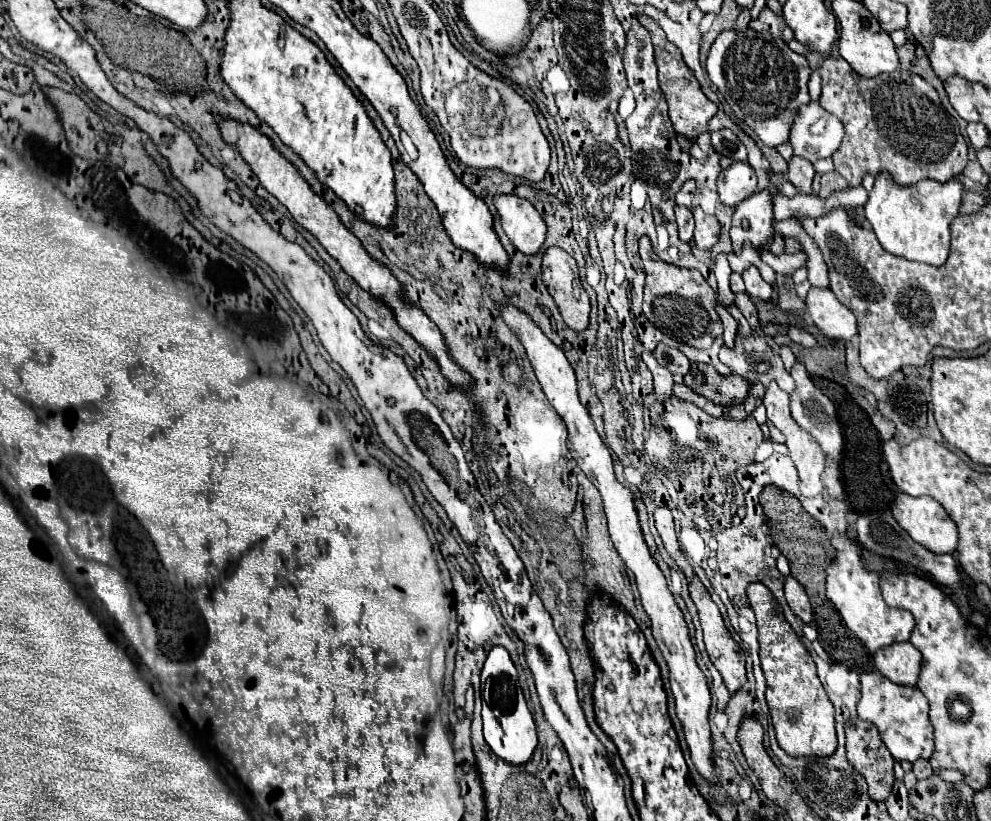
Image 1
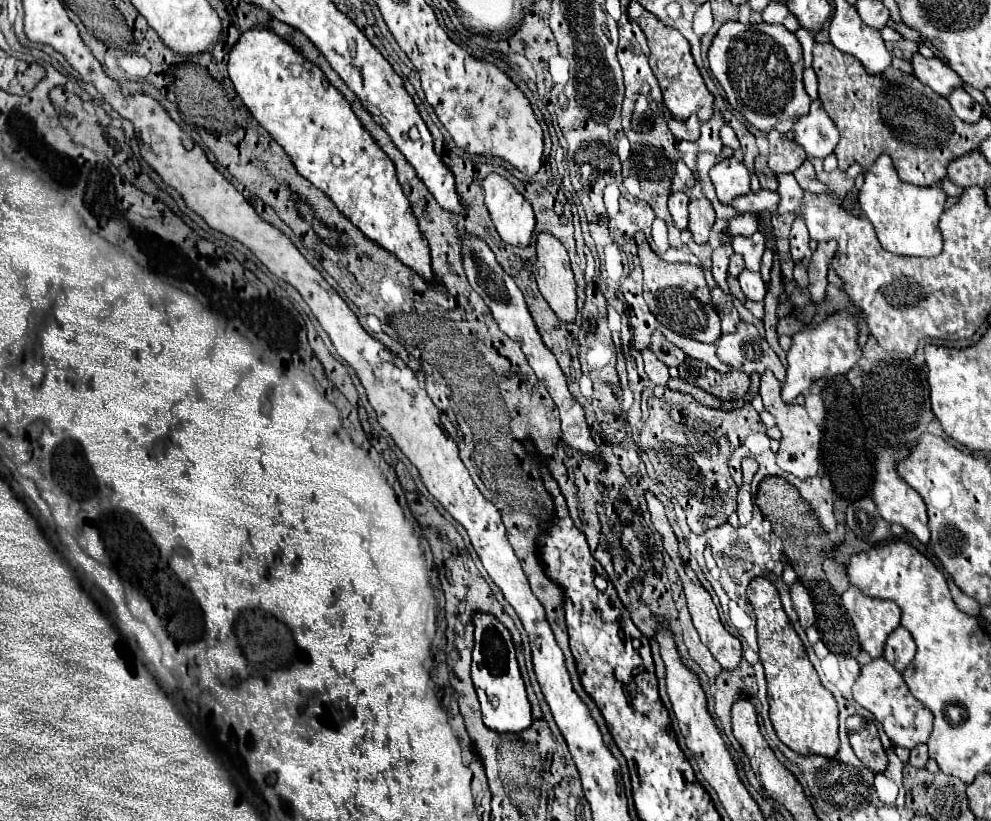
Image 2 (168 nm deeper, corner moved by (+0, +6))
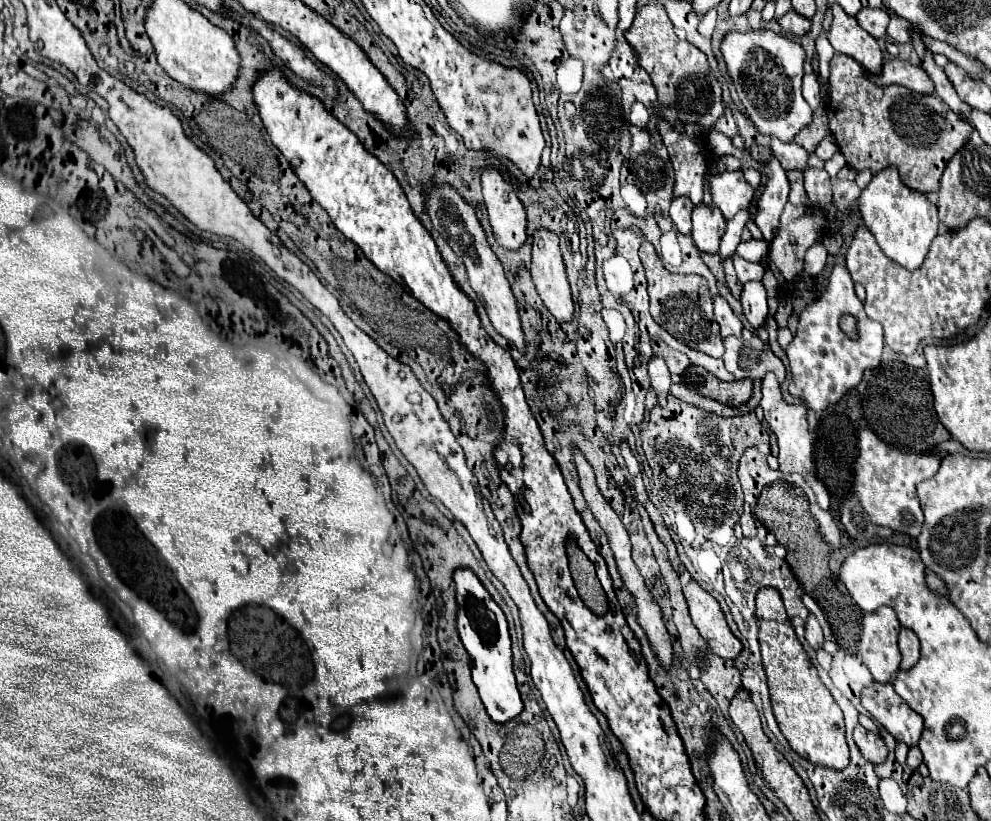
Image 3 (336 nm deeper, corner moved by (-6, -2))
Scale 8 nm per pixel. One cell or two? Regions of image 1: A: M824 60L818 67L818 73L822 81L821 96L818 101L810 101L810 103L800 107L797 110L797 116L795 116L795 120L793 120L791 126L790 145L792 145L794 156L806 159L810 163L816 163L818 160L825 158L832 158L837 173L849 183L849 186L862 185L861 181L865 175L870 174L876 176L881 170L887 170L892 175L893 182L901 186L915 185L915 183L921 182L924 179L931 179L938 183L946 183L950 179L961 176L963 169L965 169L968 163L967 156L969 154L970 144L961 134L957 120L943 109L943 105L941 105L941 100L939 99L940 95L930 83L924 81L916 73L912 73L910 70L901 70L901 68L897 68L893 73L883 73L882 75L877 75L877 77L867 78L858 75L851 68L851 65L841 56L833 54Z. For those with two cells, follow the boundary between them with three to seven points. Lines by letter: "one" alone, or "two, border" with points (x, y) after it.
A: two, border (818, 101), (838, 119), (843, 128), (840, 145), (832, 153), (832, 157)

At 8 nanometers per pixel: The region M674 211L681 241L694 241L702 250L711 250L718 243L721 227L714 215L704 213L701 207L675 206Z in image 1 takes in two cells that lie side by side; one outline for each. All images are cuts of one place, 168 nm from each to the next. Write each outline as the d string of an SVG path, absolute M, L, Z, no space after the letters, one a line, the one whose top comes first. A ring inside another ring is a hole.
M675 206L674 213L678 225L679 239L691 242L694 234L694 215L692 208Z
M701 207L692 210L694 215L694 234L692 241L698 249L711 250L718 243L720 236L720 223L714 215L703 212Z

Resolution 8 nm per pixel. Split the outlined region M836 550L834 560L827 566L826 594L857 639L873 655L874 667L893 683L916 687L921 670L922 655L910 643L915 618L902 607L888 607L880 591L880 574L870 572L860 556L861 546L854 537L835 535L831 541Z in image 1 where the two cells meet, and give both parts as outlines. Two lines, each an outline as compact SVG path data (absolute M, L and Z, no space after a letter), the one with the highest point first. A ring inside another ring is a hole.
M842 534L835 535L831 543L836 550L836 556L827 566L826 594L837 608L845 626L860 639L872 655L891 643L910 641L915 618L902 607L888 607L885 604L879 586L880 574L866 570L860 556L861 546L858 540Z
M910 641L891 643L873 654L874 667L893 683L916 687L922 655Z

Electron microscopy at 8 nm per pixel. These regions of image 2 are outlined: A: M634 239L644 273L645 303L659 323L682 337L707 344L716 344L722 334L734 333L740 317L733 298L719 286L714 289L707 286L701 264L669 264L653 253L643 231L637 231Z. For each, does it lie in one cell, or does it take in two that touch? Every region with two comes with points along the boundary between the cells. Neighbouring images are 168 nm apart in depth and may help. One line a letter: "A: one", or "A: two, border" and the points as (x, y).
A: two, border (712, 289), (710, 291), (710, 298), (713, 308), (720, 319), (722, 333)

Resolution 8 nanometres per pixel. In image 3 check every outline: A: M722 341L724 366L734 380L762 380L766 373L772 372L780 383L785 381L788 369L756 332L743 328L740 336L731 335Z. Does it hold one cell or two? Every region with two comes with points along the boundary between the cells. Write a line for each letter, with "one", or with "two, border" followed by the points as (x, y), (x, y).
A: one

